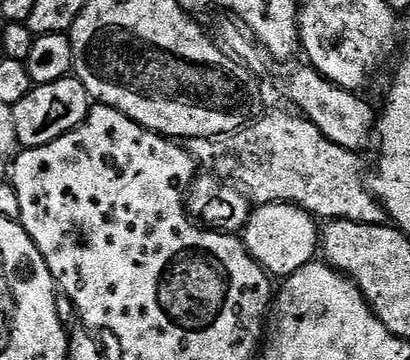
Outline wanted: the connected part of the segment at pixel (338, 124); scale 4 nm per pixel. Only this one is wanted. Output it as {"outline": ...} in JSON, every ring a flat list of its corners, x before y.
{"outline":[[311,65,296,69,290,76,288,92,296,104,295,109,312,122,328,140,339,147,356,153,364,152,376,132,378,116,375,109,355,91,342,89,330,81,326,81]]}

